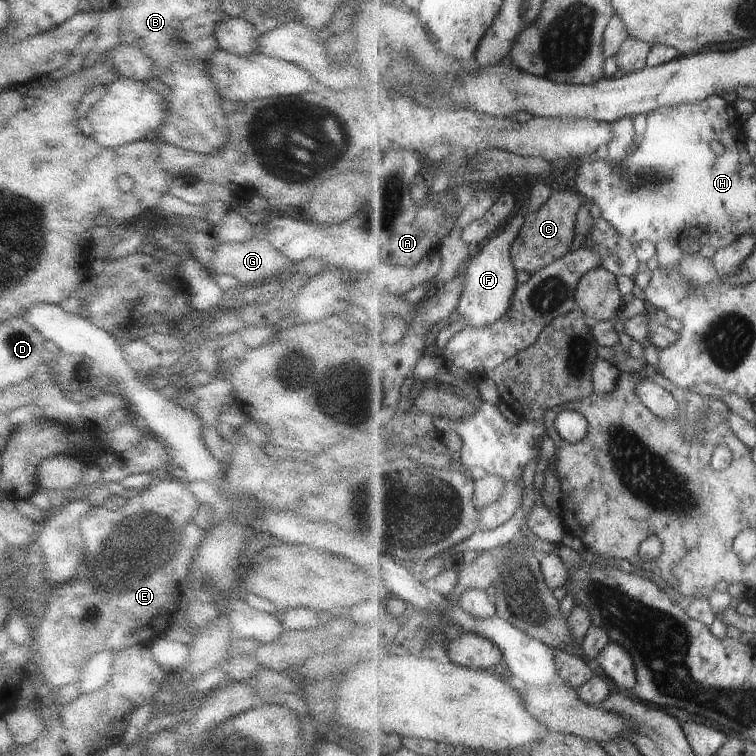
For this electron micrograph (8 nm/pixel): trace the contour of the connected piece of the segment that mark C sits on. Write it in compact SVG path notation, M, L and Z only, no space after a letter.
M561 189L555 191L541 208L528 213L523 228L512 246L514 267L529 275L535 275L548 264L567 255L573 246L575 216L585 204L589 204L589 199L586 196L577 191Z

